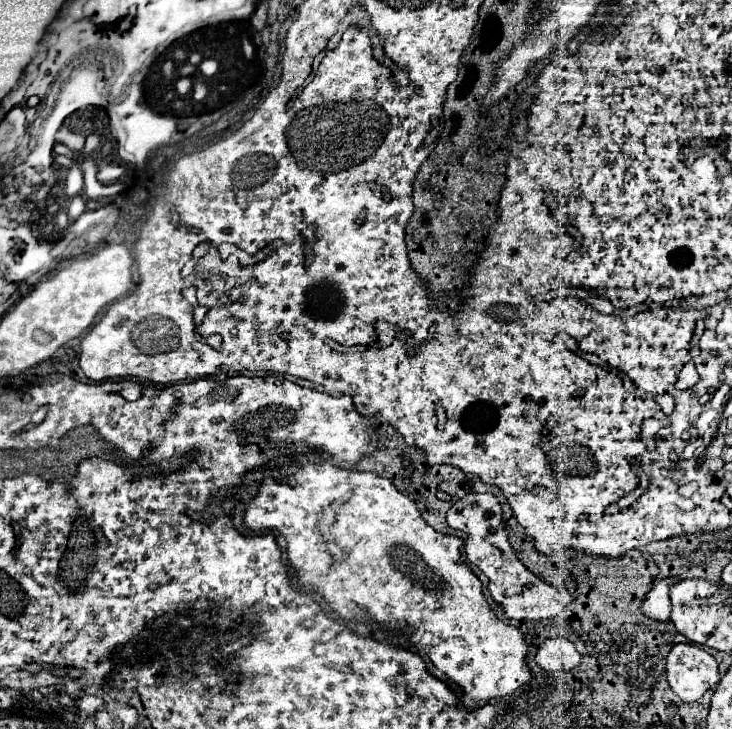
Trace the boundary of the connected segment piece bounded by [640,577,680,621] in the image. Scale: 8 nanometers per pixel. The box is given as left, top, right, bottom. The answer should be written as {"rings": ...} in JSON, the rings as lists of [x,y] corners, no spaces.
{"rings":[[[666,577],[662,581],[656,581],[656,585],[652,585],[652,589],[648,591],[648,595],[644,597],[644,601],[640,603],[640,611],[654,621],[670,621],[670,587],[676,585],[680,579],[676,577]]]}

